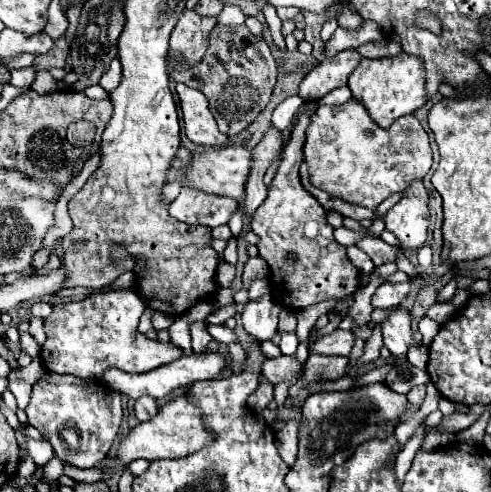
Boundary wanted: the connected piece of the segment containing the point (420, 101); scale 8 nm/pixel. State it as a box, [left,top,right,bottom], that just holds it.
[348,53,428,129]

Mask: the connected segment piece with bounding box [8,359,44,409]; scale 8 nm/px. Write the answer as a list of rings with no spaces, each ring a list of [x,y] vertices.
[[[32,359],[32,363],[28,367],[12,369],[8,373],[8,389],[14,393],[20,409],[24,409],[28,405],[32,387],[42,375],[44,375],[44,367],[42,367],[40,359]]]

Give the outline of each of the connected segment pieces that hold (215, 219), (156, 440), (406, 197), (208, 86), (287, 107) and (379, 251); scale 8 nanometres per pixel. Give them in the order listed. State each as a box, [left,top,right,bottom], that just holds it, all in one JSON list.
[[168,189,236,229],[116,395,214,465],[380,179,428,249],[170,25,276,137],[272,95,304,131],[358,237,400,265]]

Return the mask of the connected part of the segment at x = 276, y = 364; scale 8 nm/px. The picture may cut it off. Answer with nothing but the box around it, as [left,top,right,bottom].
[260,355,302,385]

